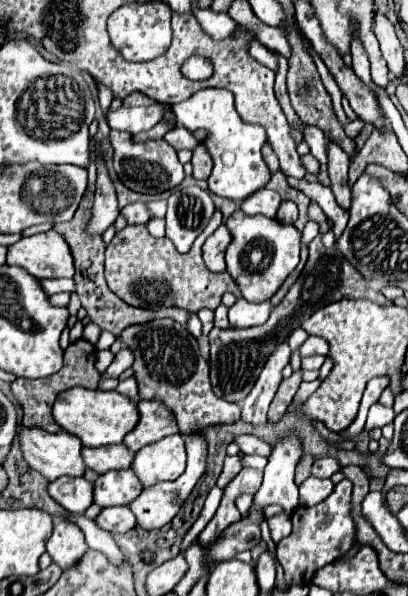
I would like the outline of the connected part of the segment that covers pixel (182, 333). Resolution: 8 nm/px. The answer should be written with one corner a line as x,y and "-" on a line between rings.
165,318
165,320
153,320
151,324
139,324
139,326
129,326
119,338
125,348
131,348
135,354
135,380
139,384
139,396
145,398
157,398
165,400
165,404
173,410
177,416
177,424
183,436
191,432
203,432
211,424
229,424
235,422
241,416
241,408
237,404
229,404
221,398
217,398
211,390
209,382
209,364
205,358
199,354
199,344
197,340
187,332
187,328
181,328
181,324

